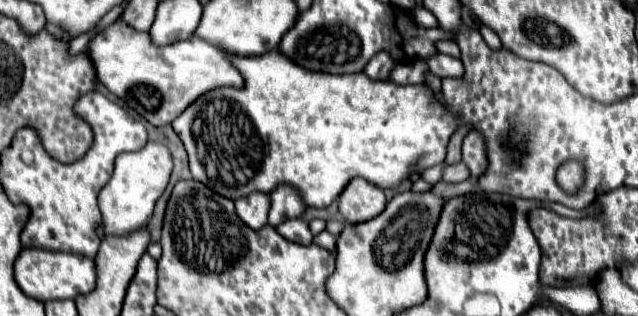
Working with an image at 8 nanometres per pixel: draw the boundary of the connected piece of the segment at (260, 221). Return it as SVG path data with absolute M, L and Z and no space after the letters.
M250 193L250 197L244 197L242 201L236 201L236 215L244 225L258 231L266 225L266 213L270 209L270 197L264 193Z

